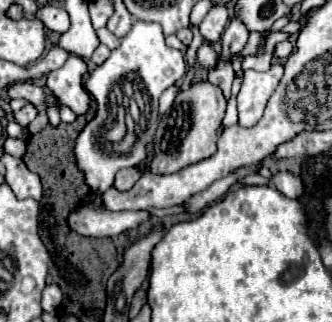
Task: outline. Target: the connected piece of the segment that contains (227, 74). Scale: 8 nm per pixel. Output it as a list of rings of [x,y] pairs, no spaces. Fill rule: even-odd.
[[[232,64],[228,66],[220,66],[220,70],[212,70],[212,74],[208,74],[208,80],[216,86],[220,86],[224,90],[224,96],[230,98],[230,86],[232,86],[232,80],[234,80],[234,70],[232,70]]]

